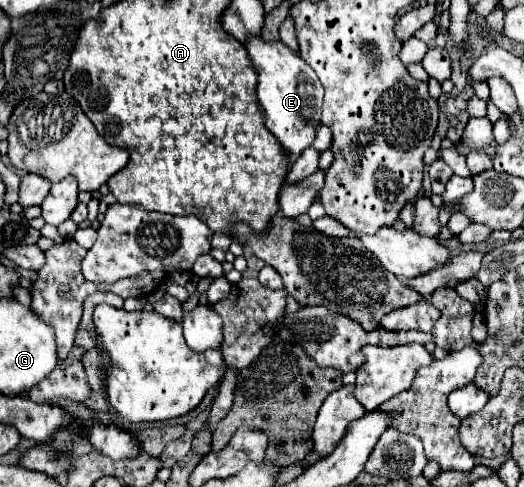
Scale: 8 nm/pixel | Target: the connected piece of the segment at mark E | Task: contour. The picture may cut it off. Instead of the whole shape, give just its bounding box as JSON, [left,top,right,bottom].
[247,38,323,160]

